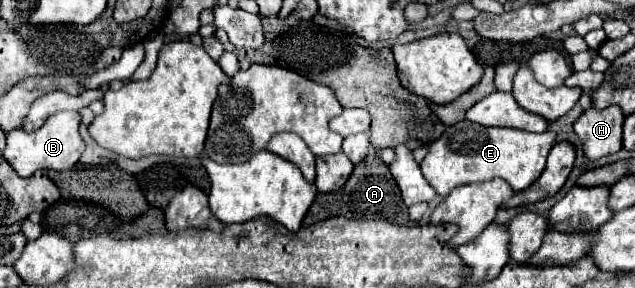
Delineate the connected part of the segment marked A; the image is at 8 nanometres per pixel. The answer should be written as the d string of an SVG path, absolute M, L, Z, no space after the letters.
M368 154L360 164L354 166L352 178L346 182L346 186L340 192L330 194L316 194L316 202L310 206L302 226L310 226L318 220L326 220L332 216L344 216L344 218L384 218L398 226L412 226L414 222L408 218L408 208L400 198L398 184L394 182L388 166L376 156Z

